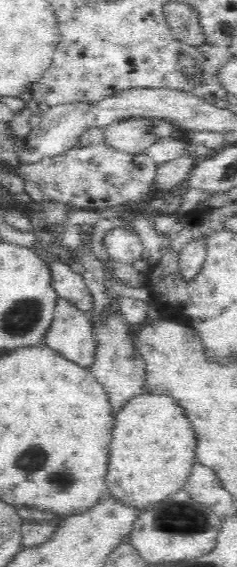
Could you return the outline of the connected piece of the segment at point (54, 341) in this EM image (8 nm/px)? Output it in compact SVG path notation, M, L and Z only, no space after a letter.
M58 297L53 322L43 344L59 351L67 360L90 368L94 364L96 342L88 314Z

